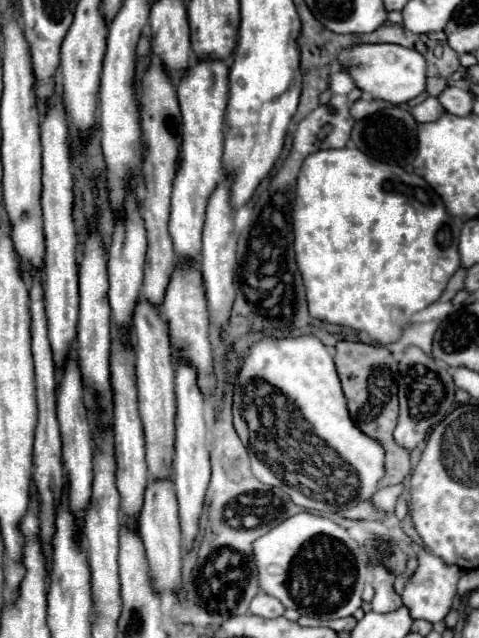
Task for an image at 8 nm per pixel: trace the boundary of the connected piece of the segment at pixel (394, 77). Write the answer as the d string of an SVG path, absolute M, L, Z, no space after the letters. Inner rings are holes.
M356 45L350 51L342 51L338 61L344 71L352 75L356 85L372 99L382 99L394 105L406 103L426 89L426 61L416 49L402 45Z

